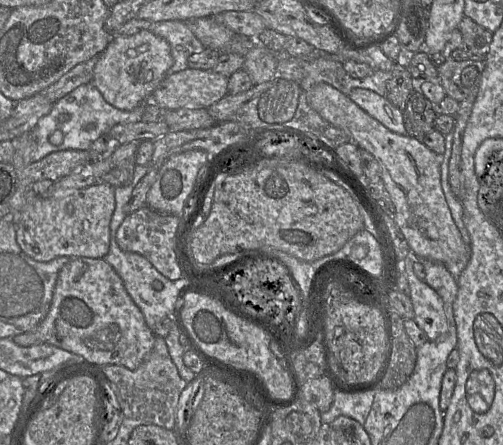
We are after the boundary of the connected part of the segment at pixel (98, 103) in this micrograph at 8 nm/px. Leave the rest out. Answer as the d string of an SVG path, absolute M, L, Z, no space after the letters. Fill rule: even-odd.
M92 83L83 84L54 102L50 112L39 119L32 130L36 148L31 153L31 160L39 161L50 153L62 150L90 151L91 144L101 135L107 135L114 125L137 122L141 117L142 107L131 111L120 110L109 104ZM56 130L63 133L63 140L59 145L53 145L49 141L50 135Z

